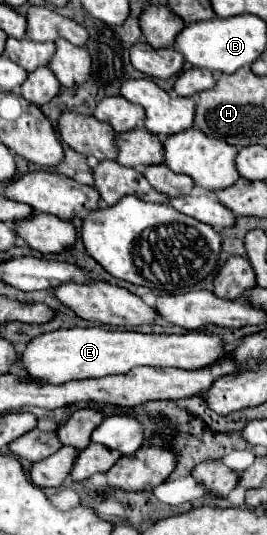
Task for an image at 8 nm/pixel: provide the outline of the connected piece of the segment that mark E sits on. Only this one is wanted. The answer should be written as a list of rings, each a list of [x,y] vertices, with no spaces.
[[[70,327],[42,333],[30,339],[18,353],[16,367],[26,371],[28,379],[46,383],[66,383],[74,379],[92,379],[128,373],[134,367],[180,367],[200,369],[218,361],[226,349],[218,335],[190,331],[186,335],[156,335],[138,331],[110,331],[104,327]]]

